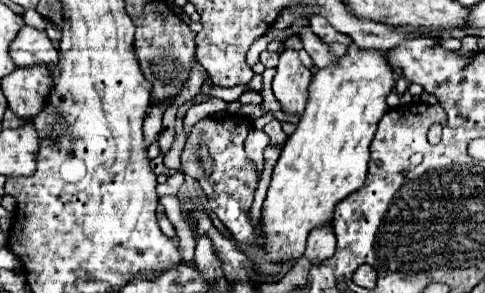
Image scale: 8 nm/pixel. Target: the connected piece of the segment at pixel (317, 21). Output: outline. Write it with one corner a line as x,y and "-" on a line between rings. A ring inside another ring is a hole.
312,16
310,18
310,28
312,32
326,44
332,44
332,42
342,42
342,44
348,44
350,38
346,34
340,34
334,30
334,26
328,24
328,20
324,16

